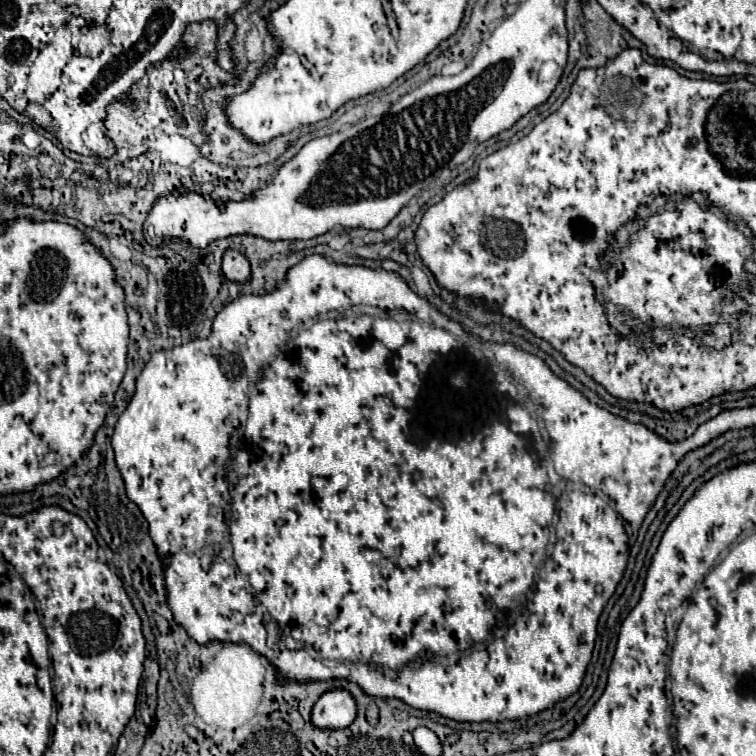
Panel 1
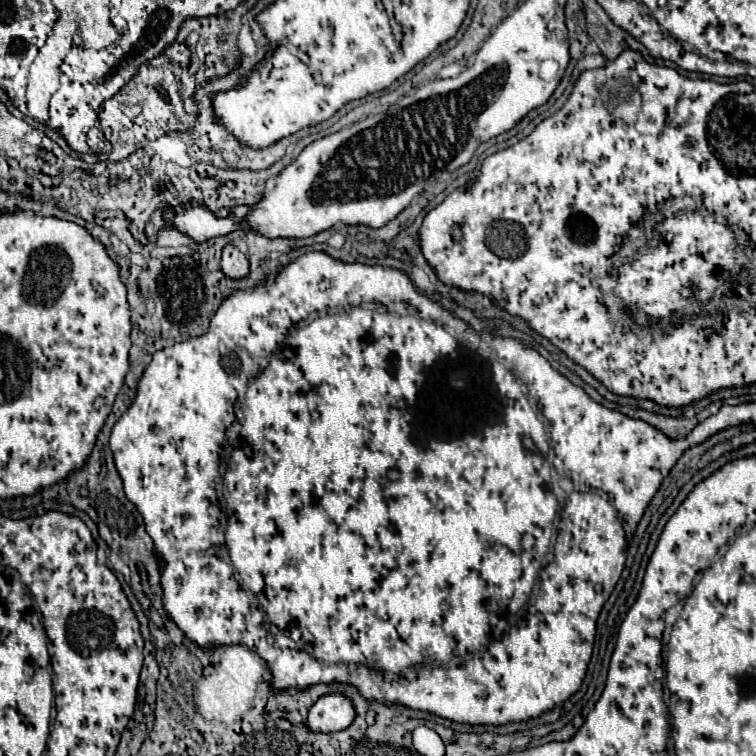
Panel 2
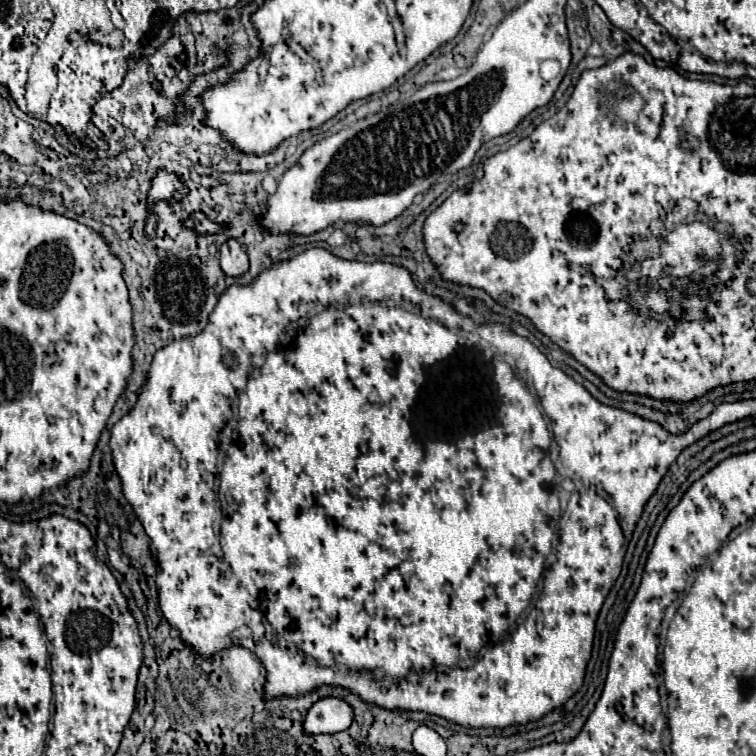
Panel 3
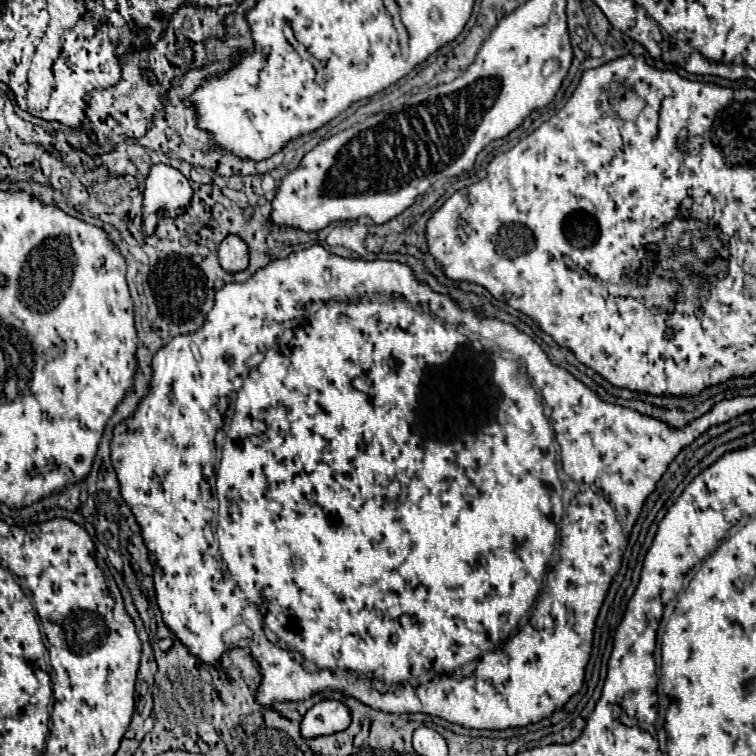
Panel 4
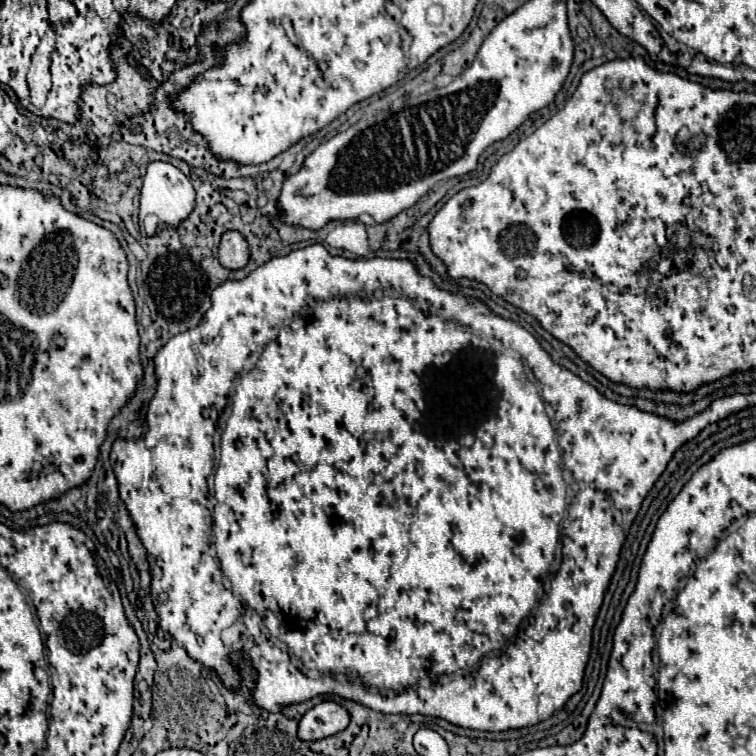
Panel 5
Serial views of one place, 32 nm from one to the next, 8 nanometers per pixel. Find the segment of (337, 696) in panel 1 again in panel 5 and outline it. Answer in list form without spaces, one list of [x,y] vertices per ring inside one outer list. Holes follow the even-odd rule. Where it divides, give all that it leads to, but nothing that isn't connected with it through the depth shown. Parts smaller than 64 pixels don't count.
[[[320,702],[302,716],[298,736],[300,740],[312,742],[342,732],[348,724],[350,724],[350,714],[342,704]]]

